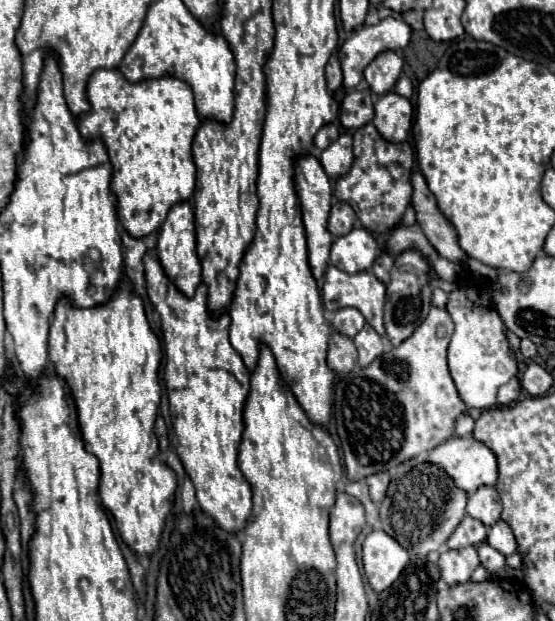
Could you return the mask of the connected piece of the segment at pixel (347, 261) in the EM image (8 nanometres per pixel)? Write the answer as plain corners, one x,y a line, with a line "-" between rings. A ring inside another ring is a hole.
355,226
351,232
335,238
331,246
331,264
349,274
355,274
361,270
369,270
377,254
379,248
371,232

